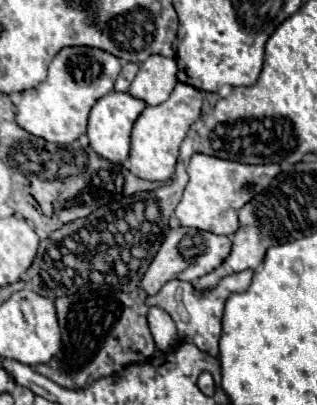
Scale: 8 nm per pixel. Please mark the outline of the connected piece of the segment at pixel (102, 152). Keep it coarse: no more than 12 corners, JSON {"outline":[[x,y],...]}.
{"outline":[[108,92],[88,120],[90,148],[124,164],[146,104]]}

